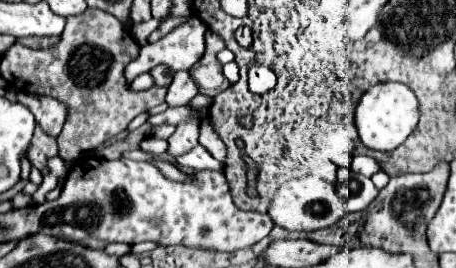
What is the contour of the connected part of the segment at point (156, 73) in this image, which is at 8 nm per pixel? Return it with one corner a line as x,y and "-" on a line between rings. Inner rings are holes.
155,66
155,70
151,70
149,74
153,76
157,86
169,86
171,84
171,74
169,74
169,66

